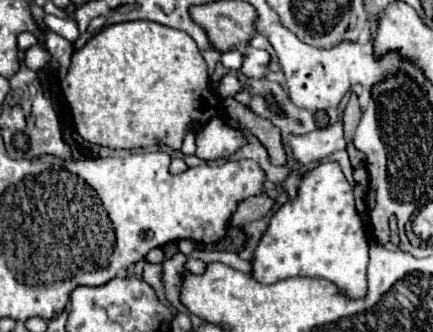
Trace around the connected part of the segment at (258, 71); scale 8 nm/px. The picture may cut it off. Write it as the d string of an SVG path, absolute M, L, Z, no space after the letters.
M245 48L245 60L241 66L241 74L247 78L263 78L267 74L271 56L267 50L257 50L257 48Z

